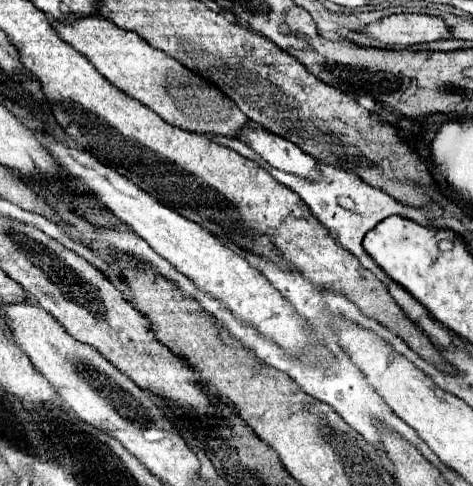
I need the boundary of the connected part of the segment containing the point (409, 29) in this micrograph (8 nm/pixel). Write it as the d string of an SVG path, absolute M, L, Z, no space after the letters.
M392 14L360 28L360 32L370 38L376 38L386 46L388 44L412 46L420 42L448 38L446 24L440 18L426 14Z

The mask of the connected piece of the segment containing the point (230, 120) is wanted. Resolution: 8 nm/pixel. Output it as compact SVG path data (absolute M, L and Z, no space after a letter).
M84 16L68 22L52 20L50 24L56 34L64 42L74 46L80 54L84 54L110 84L114 84L130 98L152 108L172 126L198 134L236 136L240 128L250 122L236 108L236 104L226 98L214 84L206 82L198 74L182 66L178 60L166 56L162 50L152 48L136 32L122 30L102 16Z

